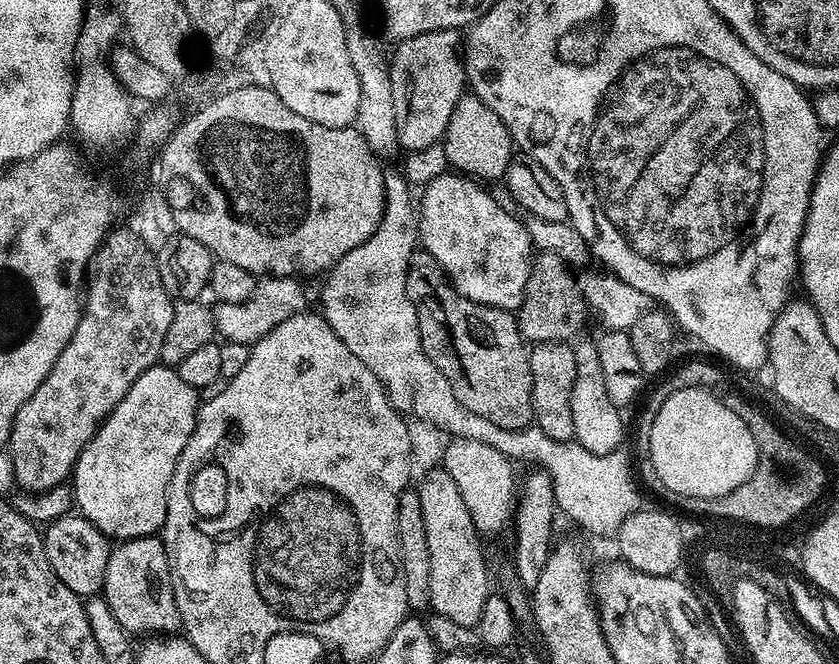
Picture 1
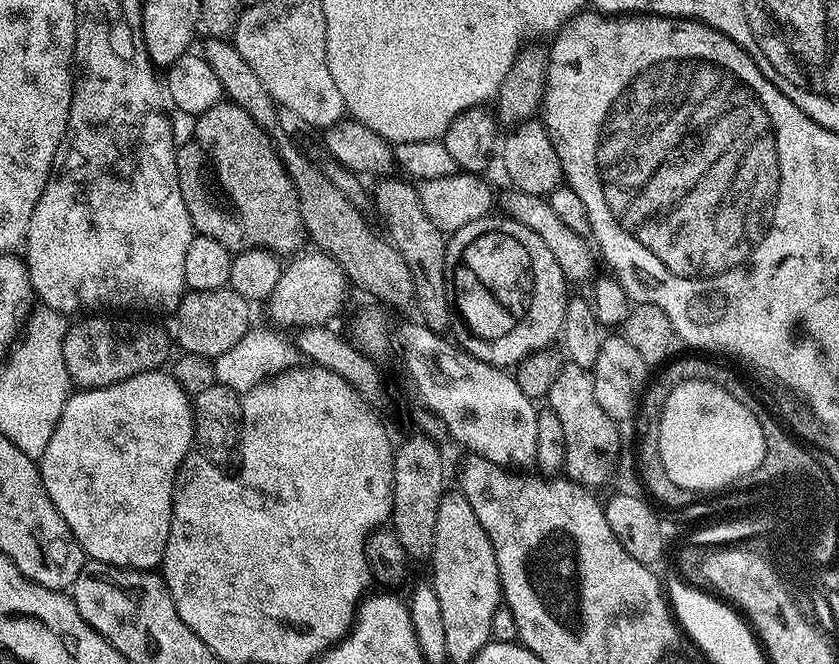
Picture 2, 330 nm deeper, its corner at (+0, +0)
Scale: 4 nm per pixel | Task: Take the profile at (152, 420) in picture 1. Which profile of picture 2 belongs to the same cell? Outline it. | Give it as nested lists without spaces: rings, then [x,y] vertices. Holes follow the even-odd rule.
[[[157,370],[134,374],[117,384],[111,384],[105,388],[85,388],[71,393],[66,406],[60,415],[60,421],[56,423],[54,434],[50,438],[50,446],[39,458],[40,481],[46,486],[46,494],[54,502],[58,514],[70,526],[74,538],[82,546],[85,557],[88,560],[97,560],[103,564],[109,564],[115,568],[136,568],[140,572],[151,572],[159,569],[164,563],[166,554],[166,542],[170,538],[170,522],[172,521],[172,495],[176,485],[176,471],[182,466],[182,462],[194,448],[193,435],[193,401],[187,392],[178,386],[171,371]]]

